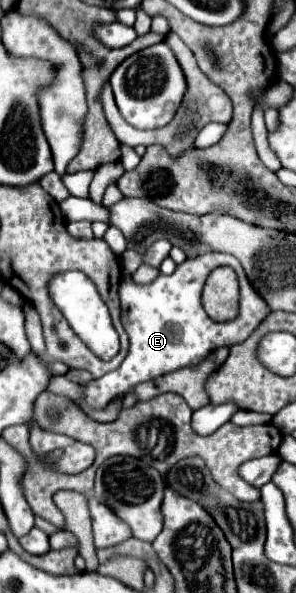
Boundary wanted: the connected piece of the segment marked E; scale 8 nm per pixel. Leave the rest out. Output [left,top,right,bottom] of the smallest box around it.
[81,251,269,407]

